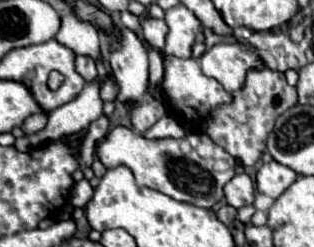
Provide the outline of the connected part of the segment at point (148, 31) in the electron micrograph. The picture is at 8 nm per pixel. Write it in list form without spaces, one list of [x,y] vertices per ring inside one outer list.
[[[146,18],[142,22],[142,32],[144,38],[154,46],[154,48],[164,48],[166,44],[166,34],[168,34],[168,26],[164,20],[154,20],[154,18]]]

